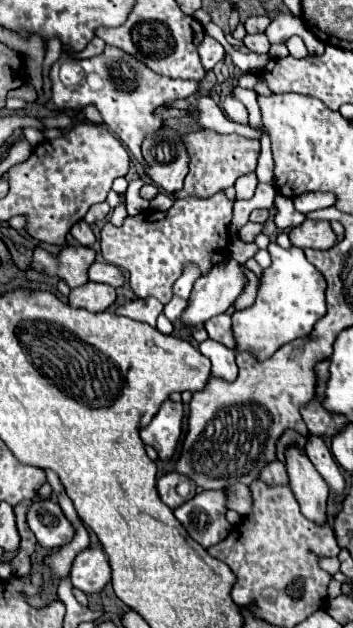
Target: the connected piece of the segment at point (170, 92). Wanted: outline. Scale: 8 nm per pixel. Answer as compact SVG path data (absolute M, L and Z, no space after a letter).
M107 46L105 52L101 56L93 56L93 58L85 58L79 60L79 66L85 70L85 74L99 74L103 78L103 88L101 90L91 90L87 86L87 82L79 82L77 86L63 86L59 80L59 66L61 60L57 60L51 66L49 78L51 78L51 100L59 106L59 108L83 108L87 104L93 104L103 122L111 128L113 134L117 134L125 146L131 150L131 154L139 160L139 164L145 166L145 162L141 160L141 144L145 136L151 136L153 132L157 132L161 128L161 118L153 116L153 110L163 106L163 102L171 102L175 98L187 98L189 94L197 92L197 82L189 82L189 80L173 80L173 78L165 78L159 76L155 72L151 72L145 64L141 64L137 58L125 54L123 50L115 48L115 46Z

